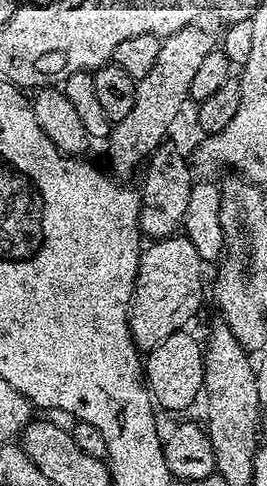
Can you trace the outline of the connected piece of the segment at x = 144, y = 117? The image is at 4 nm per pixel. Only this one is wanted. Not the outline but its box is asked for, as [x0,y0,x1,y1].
[106,25,213,179]

